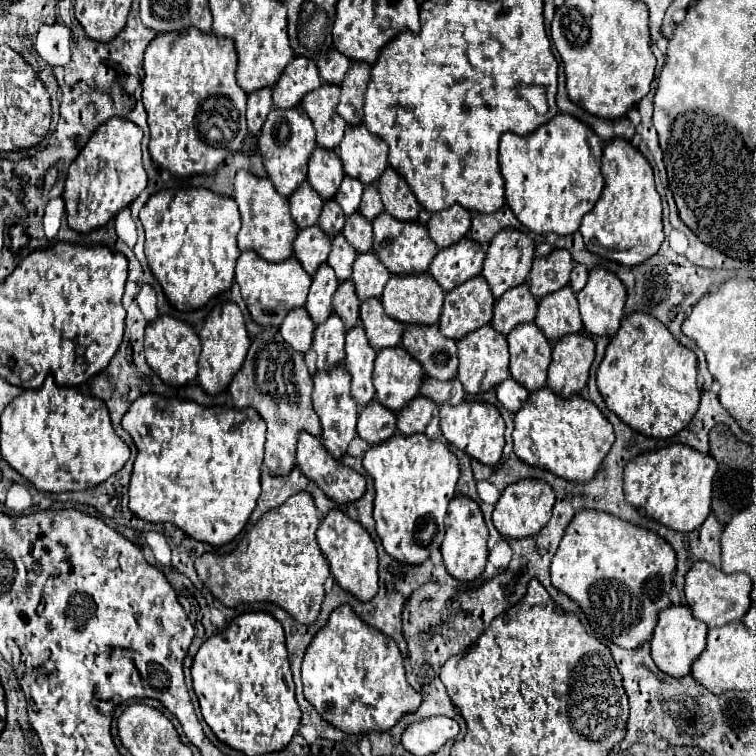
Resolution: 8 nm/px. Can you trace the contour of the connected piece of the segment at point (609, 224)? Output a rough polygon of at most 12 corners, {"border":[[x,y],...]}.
{"border":[[603,147],[605,189],[581,221],[585,247],[641,265],[663,243],[649,161]]}

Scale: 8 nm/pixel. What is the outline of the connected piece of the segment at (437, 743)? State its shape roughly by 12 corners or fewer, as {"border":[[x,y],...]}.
{"border":[[437,715],[409,725],[401,741],[413,755],[433,755],[455,739],[455,719]]}

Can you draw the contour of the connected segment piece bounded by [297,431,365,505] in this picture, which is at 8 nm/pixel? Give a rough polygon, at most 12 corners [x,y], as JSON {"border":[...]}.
{"border":[[299,433],[297,465],[339,505],[359,501],[365,479]]}

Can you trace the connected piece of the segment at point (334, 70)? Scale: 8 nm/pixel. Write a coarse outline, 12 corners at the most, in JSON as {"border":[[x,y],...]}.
{"border":[[337,49],[317,61],[321,79],[341,85],[351,61]]}

